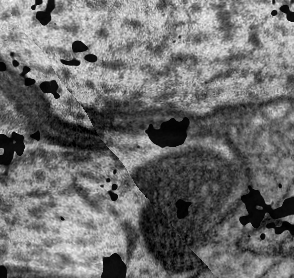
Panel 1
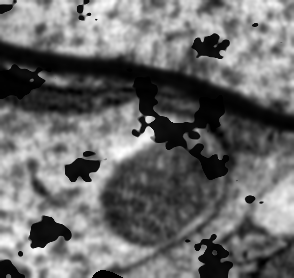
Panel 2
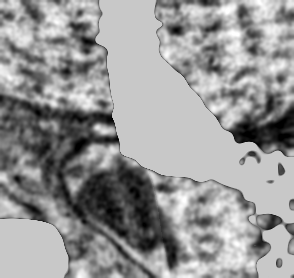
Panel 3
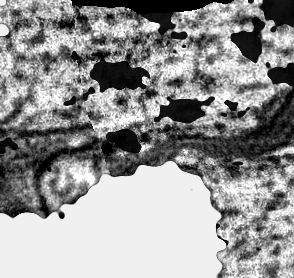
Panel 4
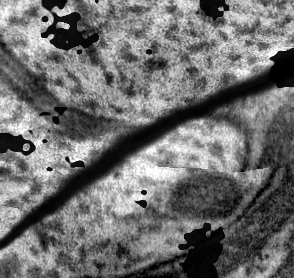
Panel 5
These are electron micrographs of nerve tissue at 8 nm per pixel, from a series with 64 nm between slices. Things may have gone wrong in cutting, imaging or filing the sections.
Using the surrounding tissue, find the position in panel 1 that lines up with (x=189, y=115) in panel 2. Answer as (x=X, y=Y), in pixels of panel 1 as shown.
(x=216, y=131)

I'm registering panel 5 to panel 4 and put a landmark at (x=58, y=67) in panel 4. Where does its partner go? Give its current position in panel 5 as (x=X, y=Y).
(x=237, y=69)

